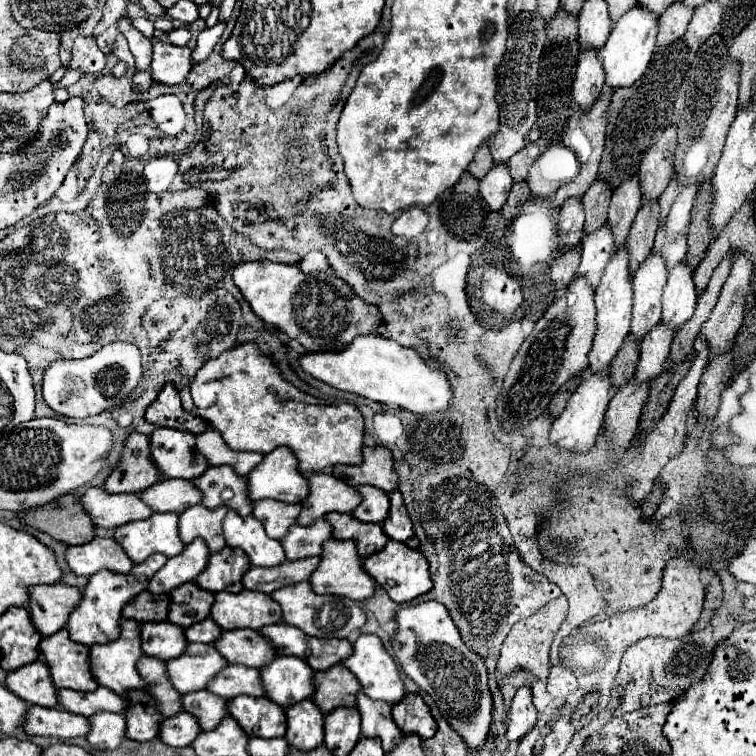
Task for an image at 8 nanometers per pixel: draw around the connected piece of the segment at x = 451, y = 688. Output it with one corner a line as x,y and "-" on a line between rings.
422,602
418,606
400,606
396,610
396,622
398,628
392,636
392,648
396,658
400,660
404,672
424,690
428,692
434,702
438,704
440,712
448,720
448,724
454,726
454,730
464,738
464,742
470,748
480,748
486,740
490,722
492,722
492,696
488,690
488,672
484,660
476,656
476,652
468,650
464,642
460,640
460,634
456,630
456,624
450,620
448,610
440,602

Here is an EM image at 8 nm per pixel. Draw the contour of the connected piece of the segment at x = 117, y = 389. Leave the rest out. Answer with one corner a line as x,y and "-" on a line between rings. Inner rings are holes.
112,342
102,346
88,358
54,360
44,370
42,394
46,404
56,414
70,418
88,418
118,406
136,388
140,378
142,378
140,350
128,342

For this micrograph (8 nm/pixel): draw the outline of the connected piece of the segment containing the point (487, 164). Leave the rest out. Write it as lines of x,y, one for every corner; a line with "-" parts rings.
484,144
484,146
480,146
480,150
476,152
476,156
474,156
474,160
472,160
472,164
468,166
468,170
470,170
470,174
472,176
476,176
478,180
480,178
484,178
484,174
488,174
488,170
492,168
492,156
490,156
490,148

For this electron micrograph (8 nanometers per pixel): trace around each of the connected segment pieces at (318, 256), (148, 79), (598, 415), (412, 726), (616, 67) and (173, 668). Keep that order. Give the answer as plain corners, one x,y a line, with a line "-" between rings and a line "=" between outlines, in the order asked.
312,250
312,252
308,252
306,256
300,258
298,268
304,270
306,274
308,274
308,272
326,272
326,270
330,268
330,264
328,264
328,260
326,260
326,256
324,256
322,252
=
136,70
132,74
132,88
136,92
146,92
152,86
152,76
150,70
=
600,372
600,376
592,376
584,380
576,392
570,396
564,412
554,420
554,426
550,430
550,442
564,448
564,450
578,450
588,452
596,444
596,436
600,434
604,412
608,408
610,396
612,396
612,384
608,378
604,378
606,372
=
406,694
402,702
392,706
392,716
396,724
400,724
404,734
418,734
422,740
434,736
438,724
430,714
430,708
422,700
420,694
=
638,4
632,8
632,12
626,12
612,26
612,34
600,52
604,68
604,84
608,84
612,90
634,86
636,80
642,78
652,60
656,34
658,34
658,16
652,16
652,12
644,12
=
188,644
186,650
178,658
168,660
166,666
172,686
184,694
204,690
208,680
226,668
228,662
212,644

